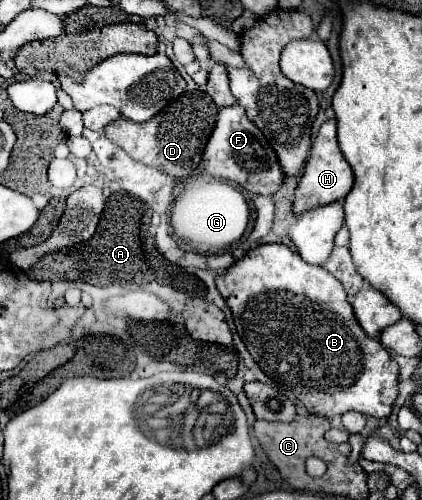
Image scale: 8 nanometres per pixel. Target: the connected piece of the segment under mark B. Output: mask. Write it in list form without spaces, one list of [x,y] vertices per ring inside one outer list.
[[[259,244],[245,252],[233,266],[215,278],[217,290],[233,312],[237,334],[247,346],[259,368],[279,386],[289,392],[317,416],[337,416],[349,410],[389,418],[397,398],[399,366],[391,354],[375,338],[367,336],[359,326],[353,306],[347,302],[343,284],[321,266],[307,264],[297,252],[285,244]]]

